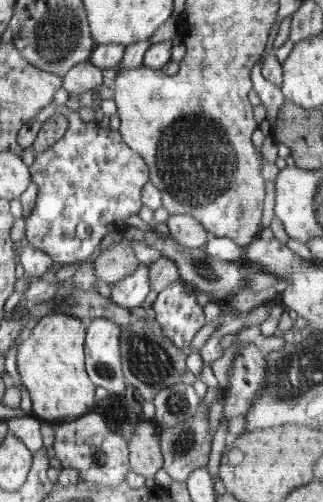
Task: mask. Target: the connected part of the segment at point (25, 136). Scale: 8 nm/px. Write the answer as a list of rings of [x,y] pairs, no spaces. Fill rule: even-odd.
[[[53,101],[20,129],[18,143],[23,148],[31,147],[42,125],[58,112],[68,116],[68,130],[44,153],[35,156],[29,167],[38,193],[34,208],[25,219],[25,237],[30,246],[50,254],[52,261],[68,265],[88,259],[107,233],[123,227],[128,216],[140,211],[141,191],[149,181],[150,169],[126,145],[119,131],[102,127],[96,119],[84,123],[77,111]]]

